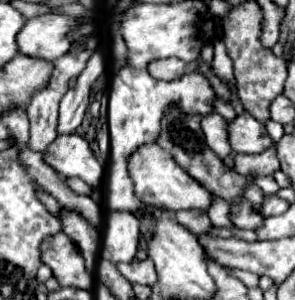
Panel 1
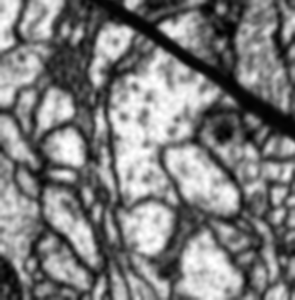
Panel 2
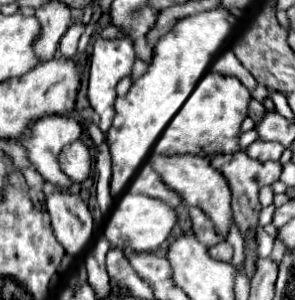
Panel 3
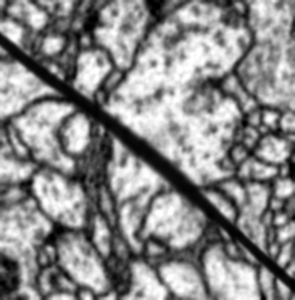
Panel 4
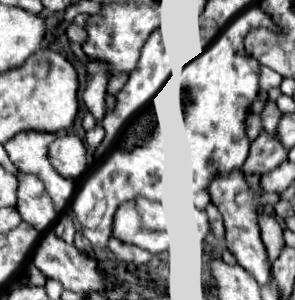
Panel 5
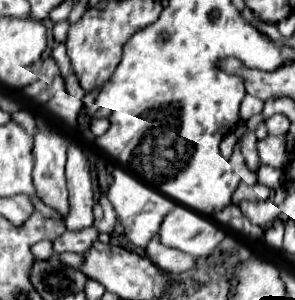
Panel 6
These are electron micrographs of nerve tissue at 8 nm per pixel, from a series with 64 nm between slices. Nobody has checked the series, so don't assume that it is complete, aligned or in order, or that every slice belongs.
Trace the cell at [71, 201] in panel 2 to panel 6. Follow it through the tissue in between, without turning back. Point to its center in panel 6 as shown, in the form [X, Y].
[48, 175]

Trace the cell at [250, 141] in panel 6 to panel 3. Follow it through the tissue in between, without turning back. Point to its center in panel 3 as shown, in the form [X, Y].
[257, 111]

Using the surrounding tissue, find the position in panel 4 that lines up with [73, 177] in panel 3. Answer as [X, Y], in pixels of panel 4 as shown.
[70, 158]

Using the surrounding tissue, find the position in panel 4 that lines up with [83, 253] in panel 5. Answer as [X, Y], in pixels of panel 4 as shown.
[114, 256]

